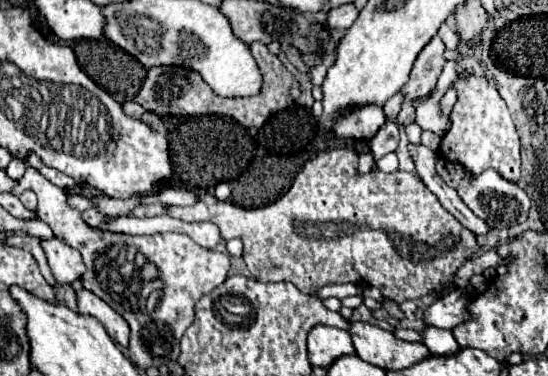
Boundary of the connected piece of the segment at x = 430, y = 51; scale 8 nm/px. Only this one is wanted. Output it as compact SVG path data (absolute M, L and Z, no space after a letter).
M435 37L419 53L419 57L417 57L417 61L413 65L413 71L411 71L411 79L401 89L405 101L403 101L403 107L401 107L399 115L397 115L399 123L403 123L403 125L415 123L413 101L429 95L435 89L435 83L437 83L437 79L441 75L441 69L445 65L443 51L445 51L445 43L439 37Z

